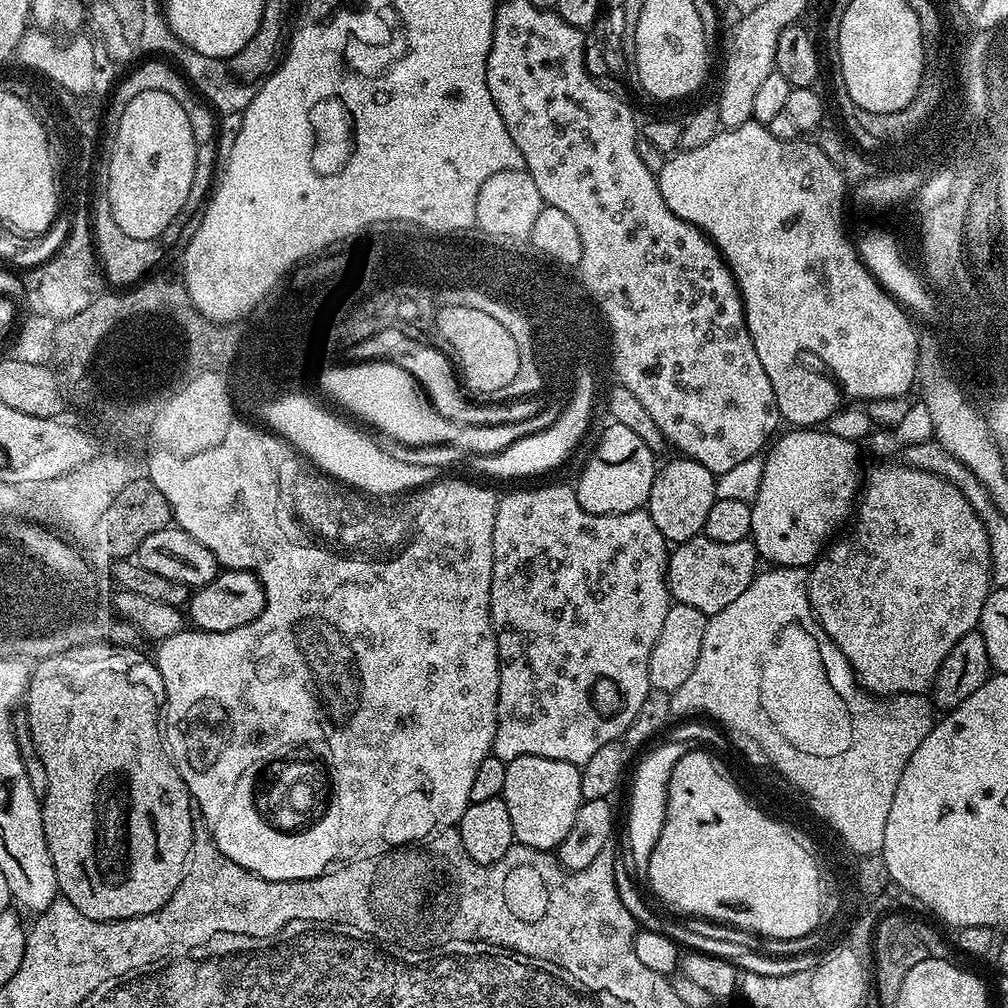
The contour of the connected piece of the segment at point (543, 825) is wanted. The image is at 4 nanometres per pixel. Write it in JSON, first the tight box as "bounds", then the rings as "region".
{"bounds":[502,756,581,852],"region":[[[519,756],[507,761],[506,786],[502,798],[510,810],[510,826],[514,826],[514,840],[539,852],[560,847],[570,834],[574,818],[581,806],[580,768],[570,762],[551,760],[541,756]]]}

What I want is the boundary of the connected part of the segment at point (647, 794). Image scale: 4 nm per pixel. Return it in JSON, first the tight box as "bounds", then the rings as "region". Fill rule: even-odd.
{"bounds":[628,740,700,871],"region":[[[676,740],[668,742],[652,749],[638,764],[632,788],[630,790],[630,806],[628,808],[628,838],[630,858],[633,864],[645,871],[649,864],[650,854],[653,853],[654,846],[657,845],[658,838],[661,837],[662,826],[665,824],[666,805],[668,804],[668,790],[670,774],[673,773],[674,766],[689,751],[697,751],[700,744],[692,740],[686,743]]]}

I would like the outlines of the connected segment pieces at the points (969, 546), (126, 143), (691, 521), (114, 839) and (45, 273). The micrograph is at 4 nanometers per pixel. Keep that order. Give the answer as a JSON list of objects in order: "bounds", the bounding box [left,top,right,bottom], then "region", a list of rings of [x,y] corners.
[{"bounds":[807,464,992,698],"region":[[[896,464],[893,468],[876,468],[869,476],[867,473],[866,483],[863,485],[862,495],[859,497],[858,507],[855,509],[851,524],[852,529],[840,541],[837,539],[821,555],[820,559],[811,565],[810,571],[807,573],[808,601],[812,607],[812,615],[823,626],[824,633],[840,647],[842,654],[848,660],[848,665],[855,672],[861,688],[881,698],[895,698],[901,694],[927,693],[936,680],[936,675],[946,654],[950,654],[952,647],[966,633],[973,631],[979,625],[982,606],[990,591],[992,574],[990,532],[984,529],[983,522],[976,517],[971,502],[954,485],[947,484],[942,477],[935,476],[932,472],[923,472],[920,468],[907,468],[904,464]]]},{"bounds":[106,92,198,236],"region":[[[142,92],[121,107],[118,113],[120,113],[120,121],[116,124],[116,141],[112,144],[112,157],[106,165],[106,171],[112,176],[112,208],[116,208],[116,220],[120,220],[120,228],[124,228],[124,232],[132,232],[132,236],[156,236],[156,232],[160,232],[160,228],[164,228],[164,224],[172,220],[172,212],[176,212],[176,208],[184,204],[184,196],[188,196],[188,180],[192,180],[192,172],[198,163],[198,157],[196,157],[198,143],[192,133],[194,122],[188,116],[188,108],[178,106],[178,102],[174,102],[170,94],[162,92]]]},{"bounds":[646,458,717,545],"region":[[[687,458],[675,459],[670,461],[669,464],[661,463],[657,467],[654,486],[650,486],[646,510],[650,514],[650,518],[654,518],[654,526],[658,526],[658,530],[662,530],[664,539],[673,545],[678,545],[687,540],[693,540],[694,537],[703,533],[706,514],[710,514],[710,506],[714,506],[717,498],[716,476],[714,473],[706,470],[706,466],[702,466],[696,460]]]},{"bounds":[28,642,194,920],"region":[[[107,642],[79,644],[76,647],[68,647],[66,652],[46,662],[39,662],[35,665],[36,669],[32,672],[32,681],[28,684],[28,732],[32,735],[32,744],[36,747],[38,762],[46,768],[46,775],[49,779],[49,789],[42,799],[42,826],[44,827],[44,837],[48,843],[48,853],[52,859],[52,865],[56,871],[56,886],[59,895],[63,899],[69,900],[70,903],[77,908],[82,914],[86,914],[92,920],[128,920],[131,916],[145,916],[151,912],[167,904],[168,899],[174,894],[174,890],[180,884],[180,880],[184,877],[186,865],[190,859],[192,850],[192,841],[194,833],[192,833],[192,803],[194,797],[188,791],[186,782],[178,774],[178,770],[172,764],[172,757],[166,751],[165,741],[162,739],[162,701],[164,700],[164,683],[162,682],[162,674],[156,669],[155,659],[143,656],[136,648],[123,648],[120,644],[106,644]]]},{"bounds":[21,219,106,320],"region":[[[82,219],[67,231],[66,237],[57,255],[55,253],[49,261],[25,269],[21,275],[22,296],[35,316],[69,320],[95,307],[106,289],[105,276],[95,251],[91,219]]]}]

